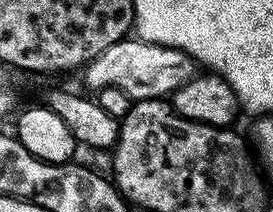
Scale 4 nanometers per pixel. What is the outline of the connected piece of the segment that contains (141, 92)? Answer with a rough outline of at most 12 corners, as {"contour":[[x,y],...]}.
{"contour":[[125,39],[91,58],[88,81],[133,102],[184,84],[181,49]]}

